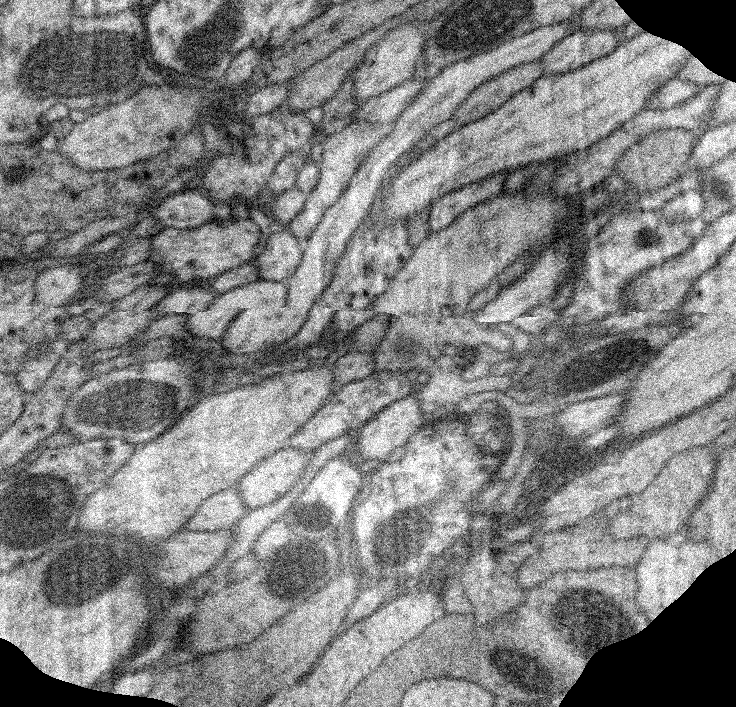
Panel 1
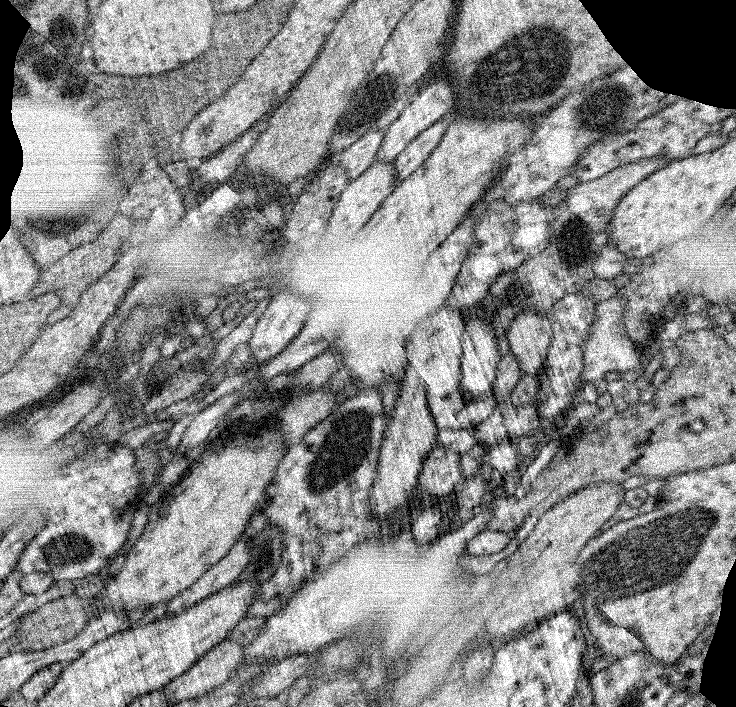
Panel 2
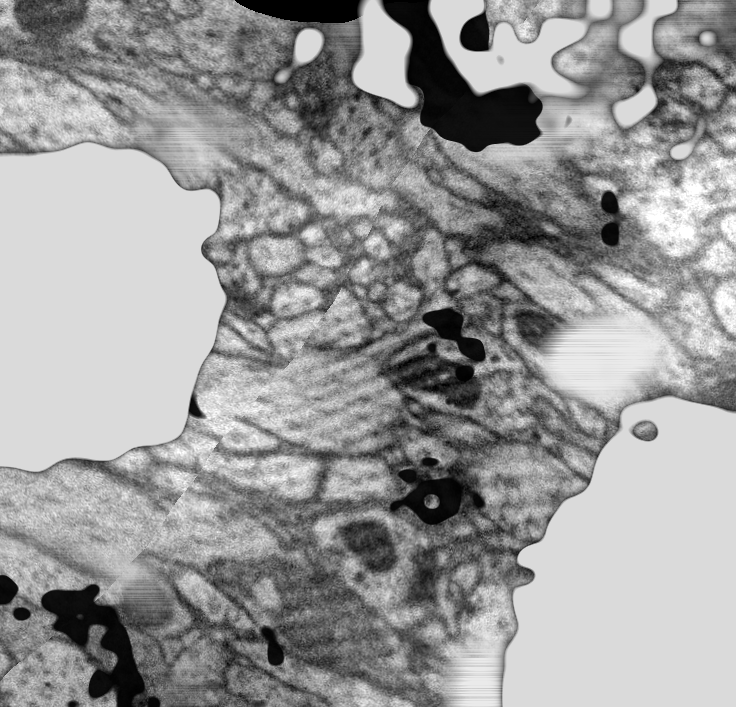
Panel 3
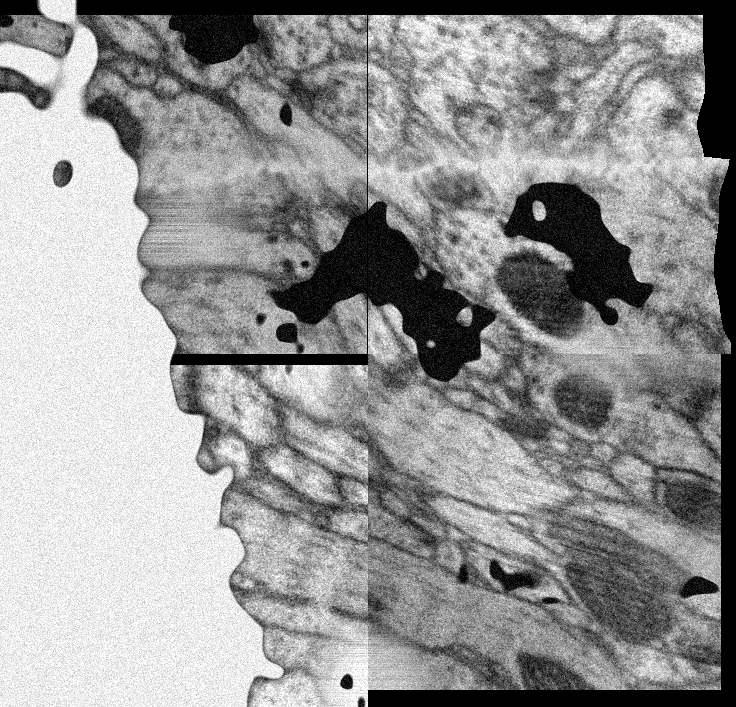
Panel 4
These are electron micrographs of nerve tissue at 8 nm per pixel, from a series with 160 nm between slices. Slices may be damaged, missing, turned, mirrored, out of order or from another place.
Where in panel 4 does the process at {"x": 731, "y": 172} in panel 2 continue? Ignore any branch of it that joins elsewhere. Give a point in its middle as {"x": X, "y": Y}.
{"x": 181, "y": 132}

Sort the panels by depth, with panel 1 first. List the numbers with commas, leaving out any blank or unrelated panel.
1, 2, 3, 4

